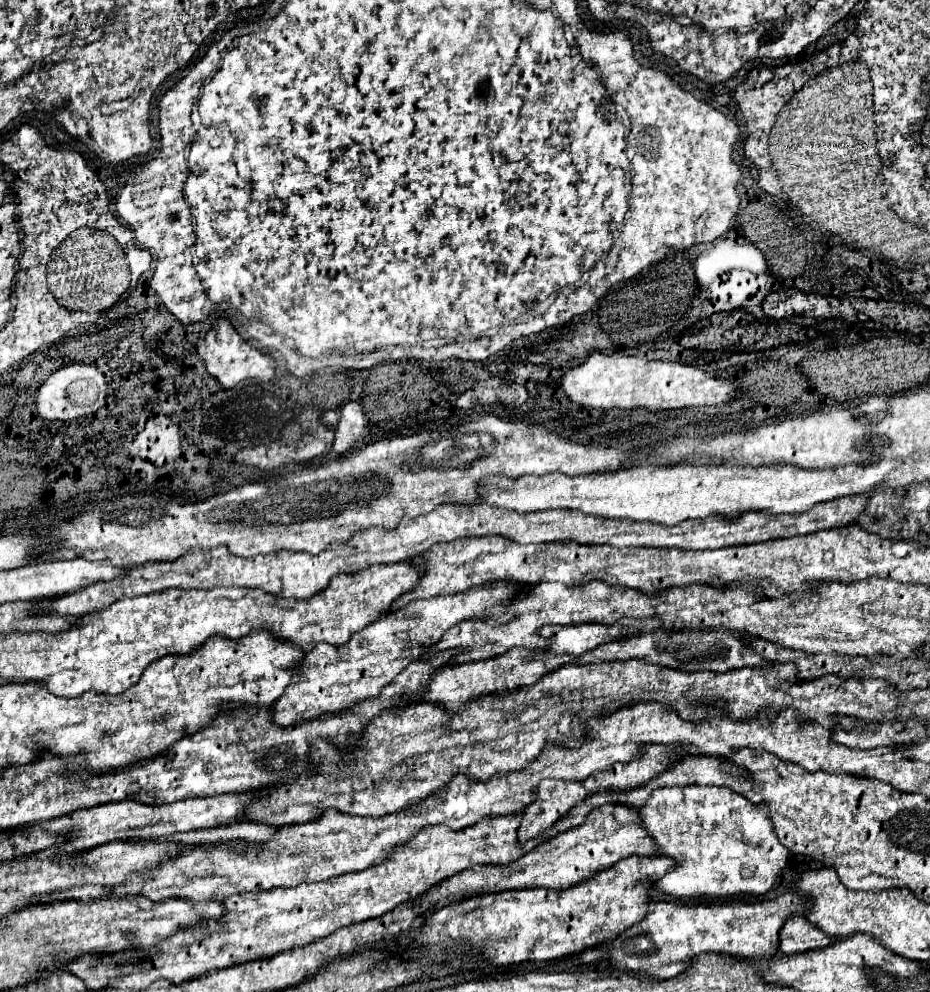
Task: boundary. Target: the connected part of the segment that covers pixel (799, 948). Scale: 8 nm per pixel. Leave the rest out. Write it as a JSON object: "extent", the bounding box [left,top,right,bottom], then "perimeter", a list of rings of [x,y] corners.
{"extent":[779,917,835,955],"perimeter":[[[793,917],[781,929],[779,949],[787,955],[795,955],[795,953],[807,953],[813,949],[829,947],[833,941],[835,941],[835,937],[827,935],[817,925],[809,923],[803,917]]]}

